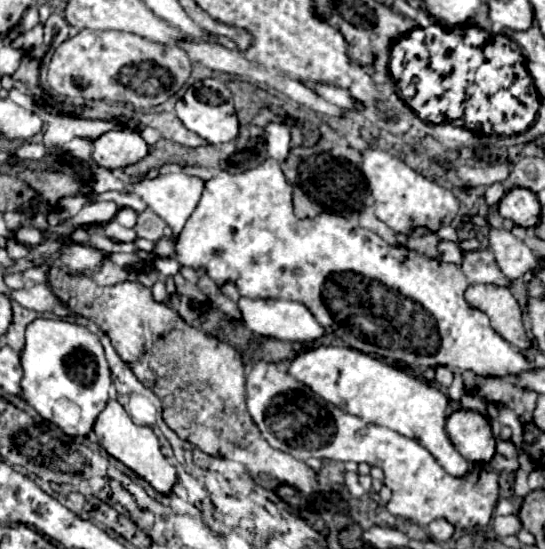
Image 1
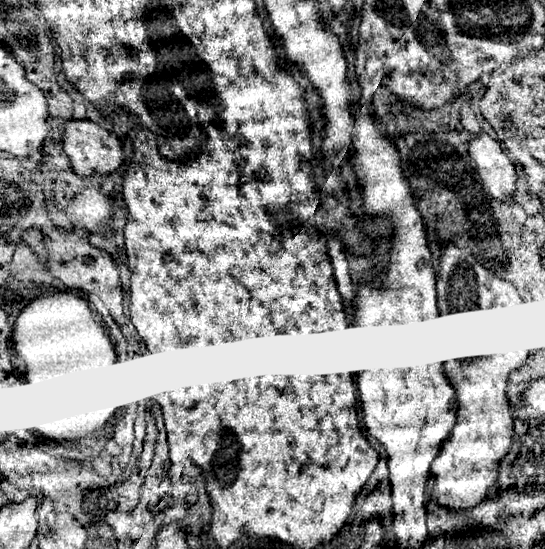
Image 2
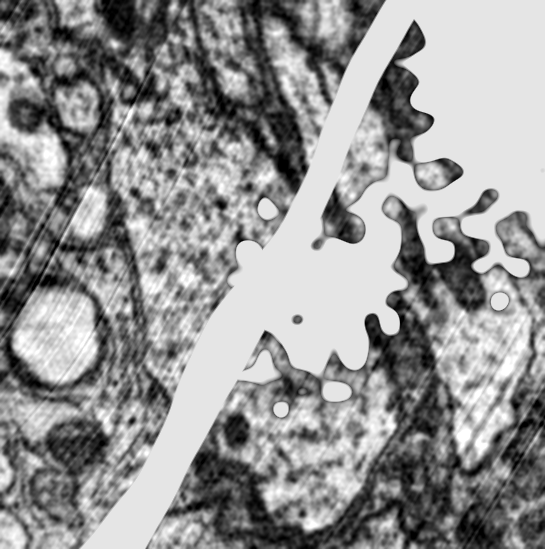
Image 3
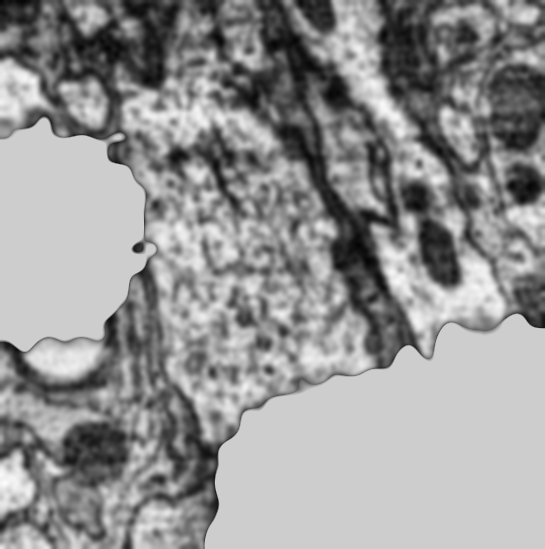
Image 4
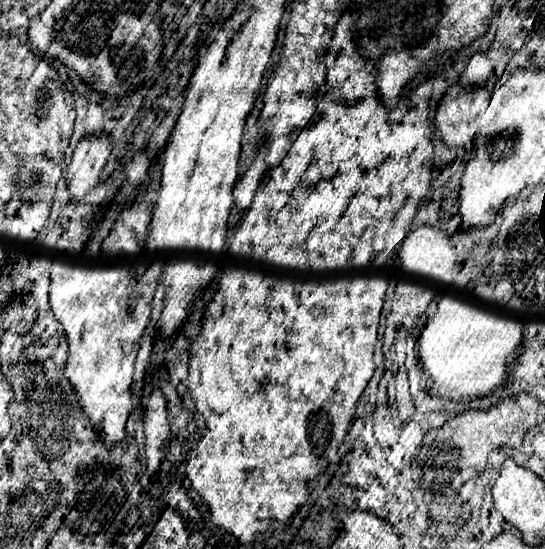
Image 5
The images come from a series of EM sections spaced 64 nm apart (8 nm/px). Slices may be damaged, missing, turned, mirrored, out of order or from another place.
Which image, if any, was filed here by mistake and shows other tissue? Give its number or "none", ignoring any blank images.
1

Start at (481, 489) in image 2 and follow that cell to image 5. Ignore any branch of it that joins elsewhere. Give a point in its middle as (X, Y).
(91, 287)

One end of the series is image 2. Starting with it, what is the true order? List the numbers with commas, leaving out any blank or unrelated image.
2, 5, 3, 4

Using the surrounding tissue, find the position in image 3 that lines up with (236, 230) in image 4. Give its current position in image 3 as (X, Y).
(218, 220)

